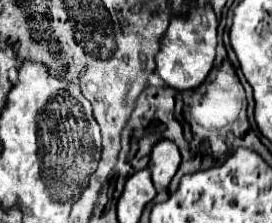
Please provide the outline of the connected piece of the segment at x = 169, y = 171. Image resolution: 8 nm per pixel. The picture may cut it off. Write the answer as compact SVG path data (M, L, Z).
M170 140L158 142L152 150L152 158L150 158L150 164L148 164L148 170L152 172L154 184L168 188L168 184L174 178L178 166L180 166L180 152L178 152L176 144L170 142Z

